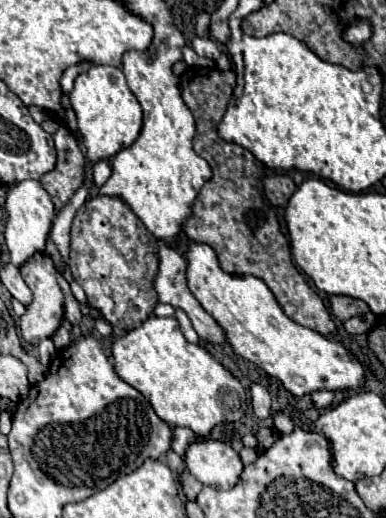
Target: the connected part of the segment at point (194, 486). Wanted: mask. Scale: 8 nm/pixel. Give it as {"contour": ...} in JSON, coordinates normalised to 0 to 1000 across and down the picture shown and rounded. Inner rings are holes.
{"contour":[[[477,913],[461,929],[466,929],[472,952],[482,956],[482,963],[508,963],[508,956],[513,956],[518,944],[523,944],[523,932],[518,932],[508,921],[497,921],[492,913]]]}

